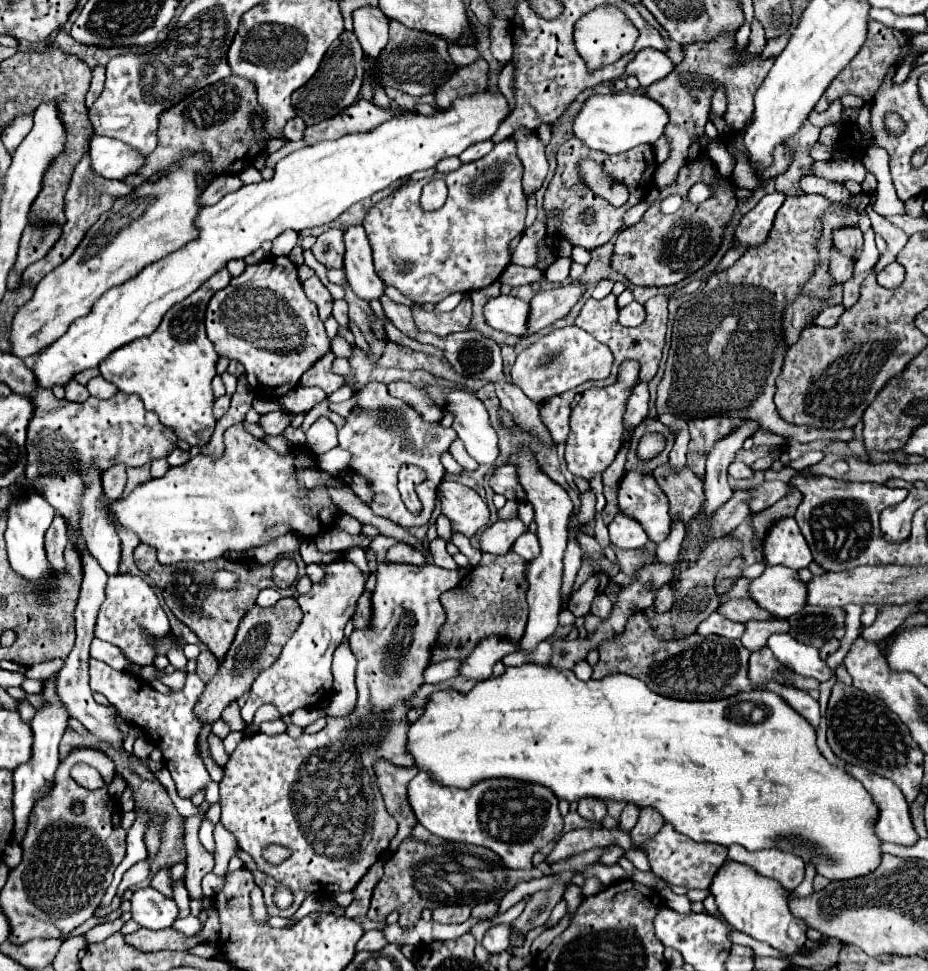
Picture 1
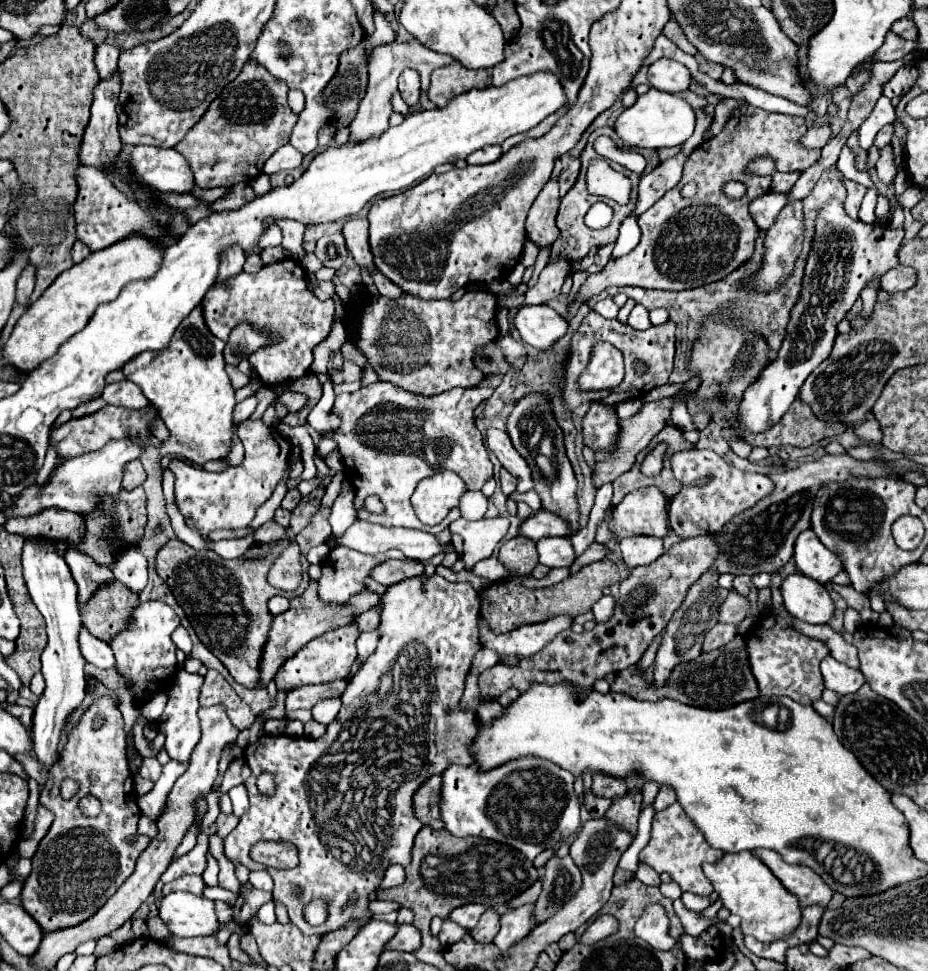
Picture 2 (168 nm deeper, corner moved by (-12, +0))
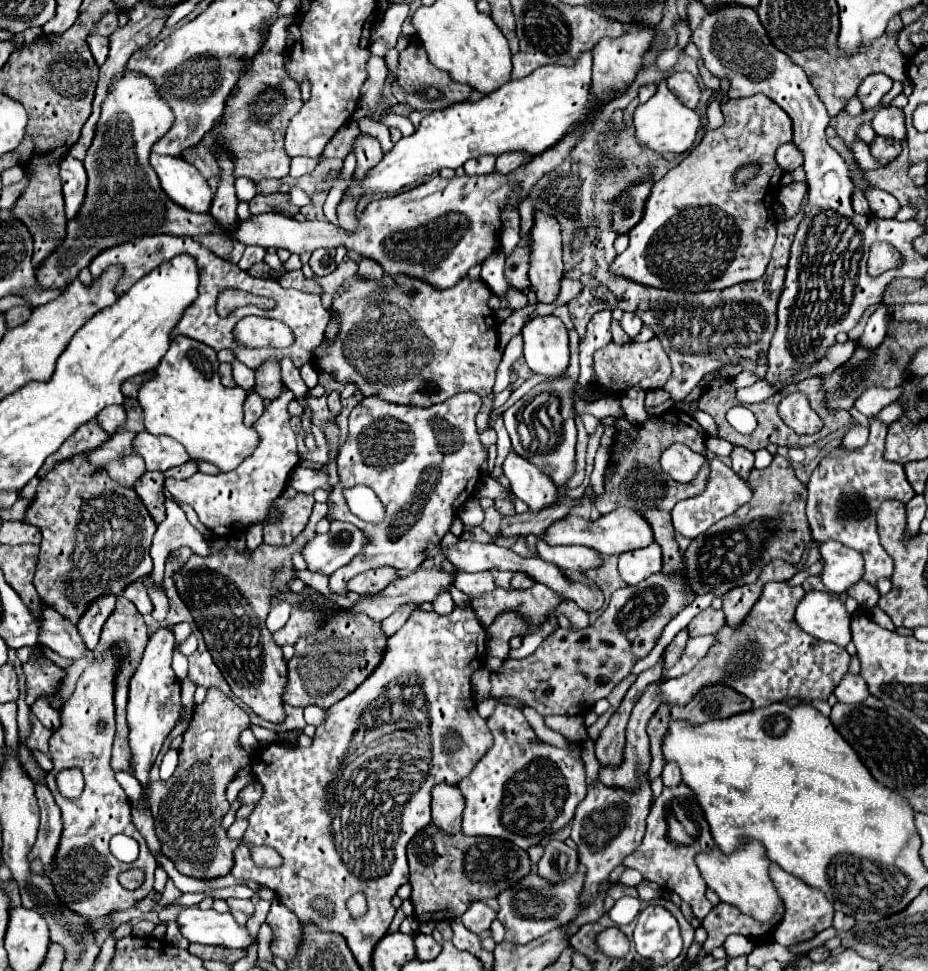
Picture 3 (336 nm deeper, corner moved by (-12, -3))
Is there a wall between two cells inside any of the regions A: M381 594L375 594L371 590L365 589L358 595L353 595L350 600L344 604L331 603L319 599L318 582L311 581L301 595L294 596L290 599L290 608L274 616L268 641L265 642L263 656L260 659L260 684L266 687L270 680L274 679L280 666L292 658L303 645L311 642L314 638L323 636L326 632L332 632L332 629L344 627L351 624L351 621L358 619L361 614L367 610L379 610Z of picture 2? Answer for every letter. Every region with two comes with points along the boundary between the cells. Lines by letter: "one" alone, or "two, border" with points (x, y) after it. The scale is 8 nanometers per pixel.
A: one

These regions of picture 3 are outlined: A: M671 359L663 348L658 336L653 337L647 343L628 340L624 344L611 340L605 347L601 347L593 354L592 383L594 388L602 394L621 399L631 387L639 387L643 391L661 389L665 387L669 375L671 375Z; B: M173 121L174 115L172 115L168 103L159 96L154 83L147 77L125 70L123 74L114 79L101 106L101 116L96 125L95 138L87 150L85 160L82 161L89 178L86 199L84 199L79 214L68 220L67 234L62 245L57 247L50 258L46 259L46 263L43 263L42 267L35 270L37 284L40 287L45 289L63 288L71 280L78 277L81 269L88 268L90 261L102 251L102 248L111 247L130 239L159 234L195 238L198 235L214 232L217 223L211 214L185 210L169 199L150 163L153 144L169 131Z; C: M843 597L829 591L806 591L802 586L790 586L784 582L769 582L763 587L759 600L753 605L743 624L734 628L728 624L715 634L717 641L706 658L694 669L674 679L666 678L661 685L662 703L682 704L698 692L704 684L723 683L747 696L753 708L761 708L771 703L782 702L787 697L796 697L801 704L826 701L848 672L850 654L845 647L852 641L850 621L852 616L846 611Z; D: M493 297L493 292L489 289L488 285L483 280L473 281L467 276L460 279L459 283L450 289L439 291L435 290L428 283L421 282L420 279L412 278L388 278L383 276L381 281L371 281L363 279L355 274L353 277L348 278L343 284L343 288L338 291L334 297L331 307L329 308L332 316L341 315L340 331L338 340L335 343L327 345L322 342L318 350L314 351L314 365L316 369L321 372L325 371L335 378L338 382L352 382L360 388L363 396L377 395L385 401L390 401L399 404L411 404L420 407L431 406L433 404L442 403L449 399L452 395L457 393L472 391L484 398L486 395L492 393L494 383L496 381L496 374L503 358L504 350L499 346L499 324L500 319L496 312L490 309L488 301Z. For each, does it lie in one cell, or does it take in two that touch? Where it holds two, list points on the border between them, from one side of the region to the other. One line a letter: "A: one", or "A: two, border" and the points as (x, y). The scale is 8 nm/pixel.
A: one
B: one
C: two, border (806, 591), (796, 604), (794, 620), (806, 632), (844, 648)
D: one

